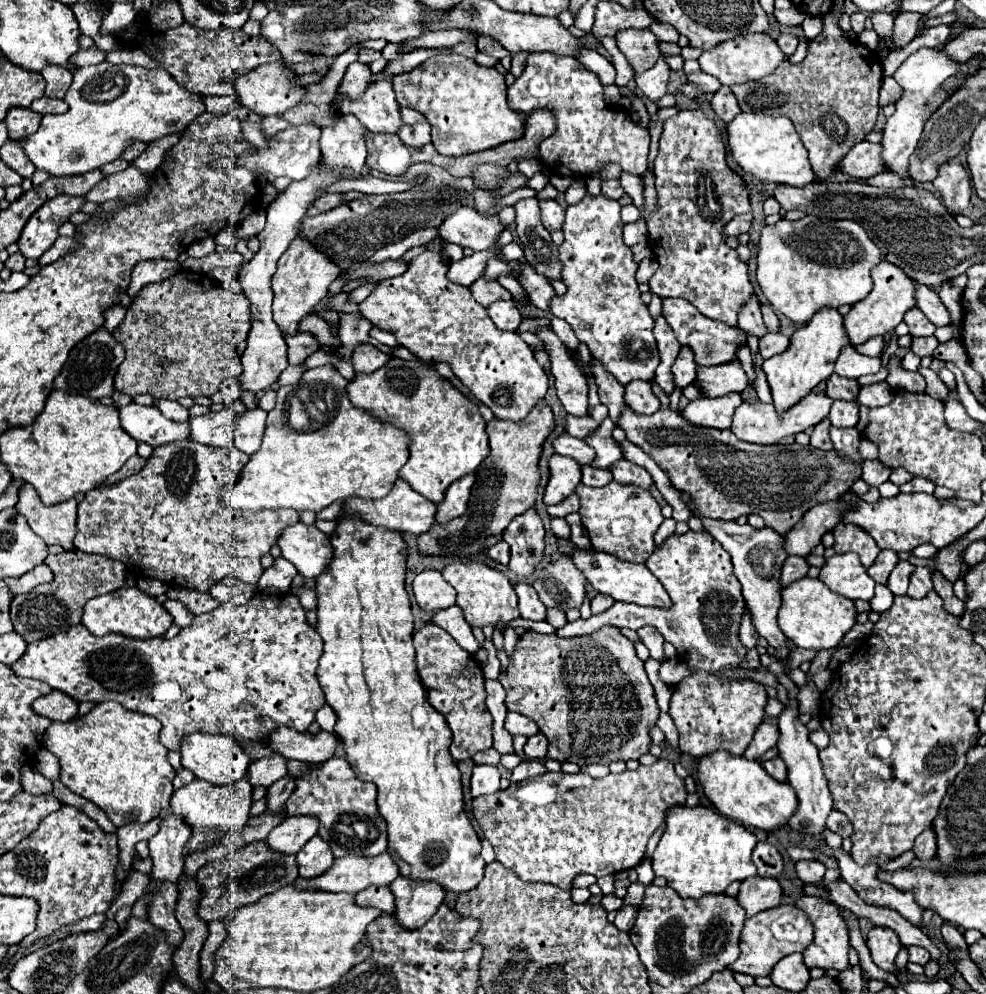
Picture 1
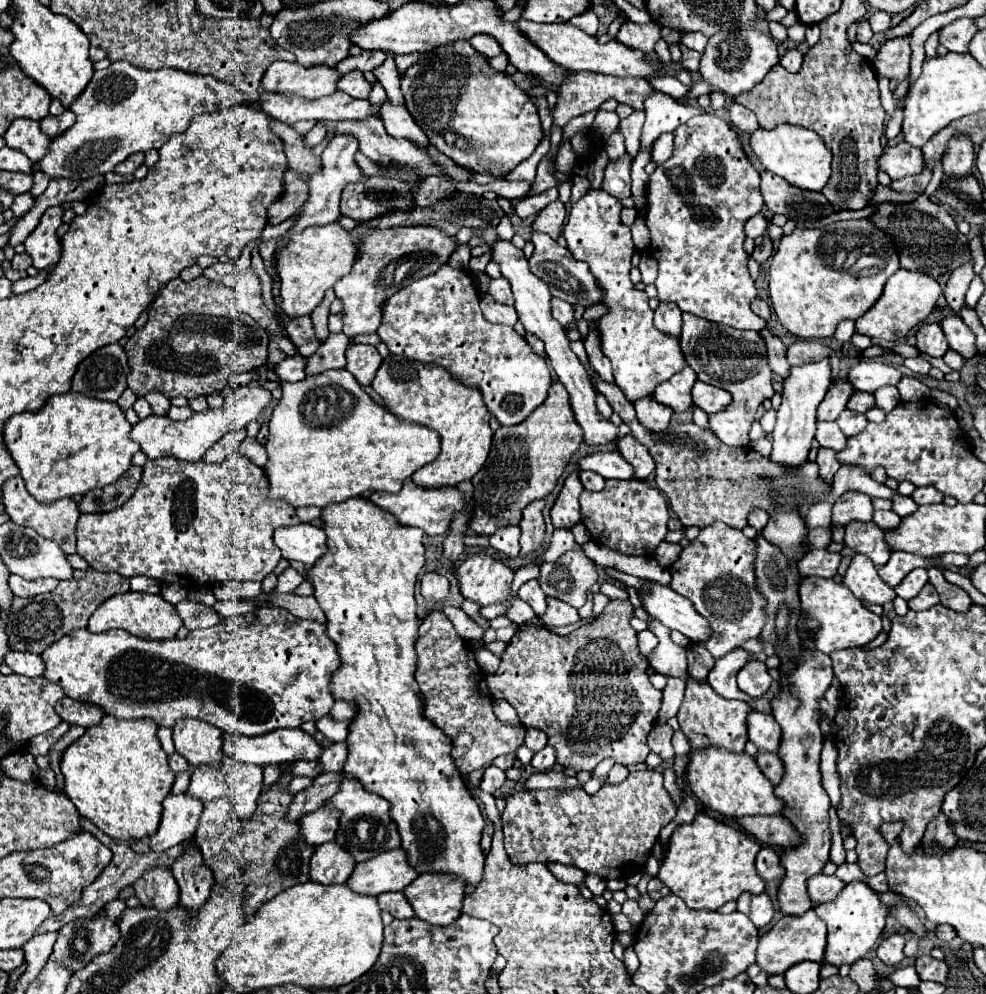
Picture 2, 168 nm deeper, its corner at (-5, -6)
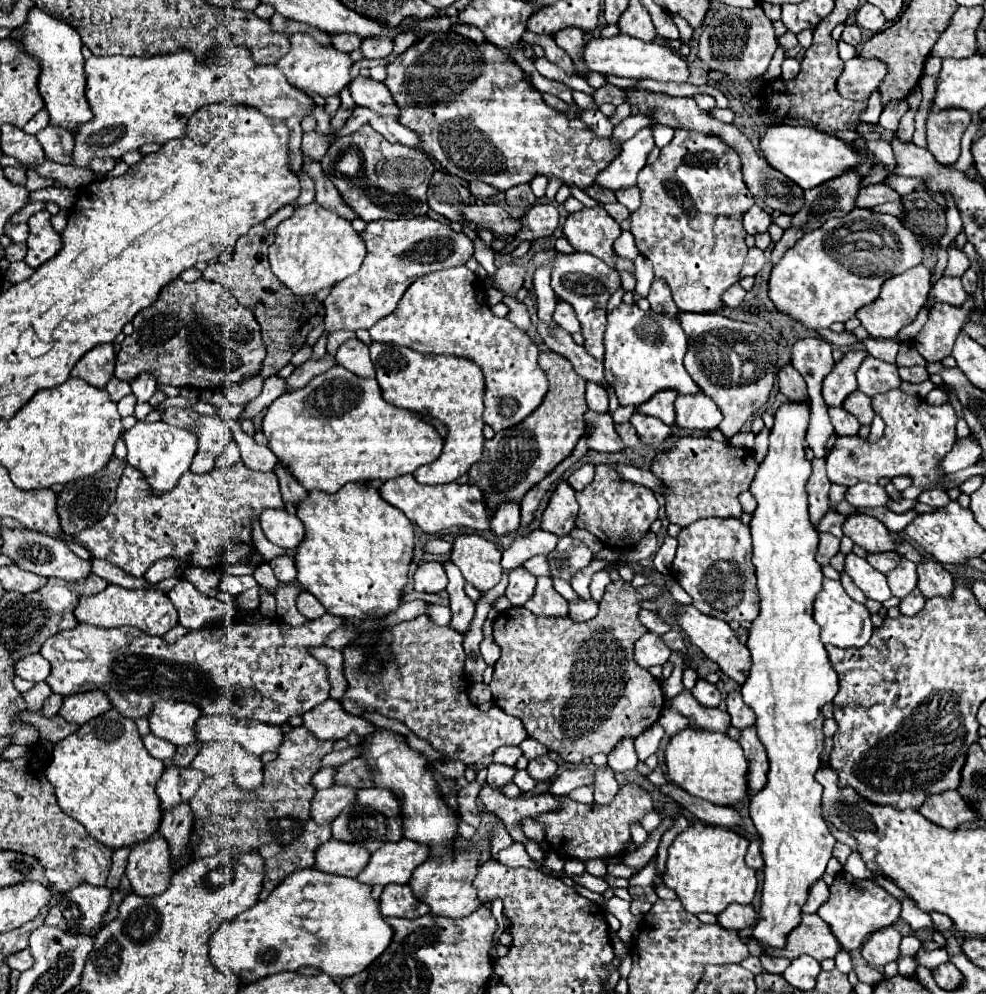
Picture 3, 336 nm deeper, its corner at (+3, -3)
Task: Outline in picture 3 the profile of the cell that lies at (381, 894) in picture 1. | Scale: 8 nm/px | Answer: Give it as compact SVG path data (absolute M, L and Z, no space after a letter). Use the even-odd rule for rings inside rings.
M386 885L380 895L380 909L386 917L422 917L430 913L426 903L412 893L410 885Z

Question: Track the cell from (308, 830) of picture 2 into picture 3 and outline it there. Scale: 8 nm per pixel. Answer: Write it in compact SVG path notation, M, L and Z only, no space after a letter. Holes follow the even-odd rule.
M332 785L322 789L312 799L312 817L316 823L330 823L356 799L356 789L346 785Z

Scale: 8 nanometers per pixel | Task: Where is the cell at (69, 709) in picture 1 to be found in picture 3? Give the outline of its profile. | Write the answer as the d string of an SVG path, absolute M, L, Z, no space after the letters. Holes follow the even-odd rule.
M96 689L96 691L86 691L86 693L76 693L76 695L64 697L60 715L70 723L84 725L90 719L106 713L108 709L112 709L108 695L104 691Z

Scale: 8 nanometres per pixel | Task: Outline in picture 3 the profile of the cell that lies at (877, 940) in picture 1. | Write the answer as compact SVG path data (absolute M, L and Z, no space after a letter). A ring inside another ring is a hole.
M894 927L880 929L868 937L868 941L862 945L862 957L866 963L874 969L882 969L890 961L896 961L900 955L900 941L902 933Z

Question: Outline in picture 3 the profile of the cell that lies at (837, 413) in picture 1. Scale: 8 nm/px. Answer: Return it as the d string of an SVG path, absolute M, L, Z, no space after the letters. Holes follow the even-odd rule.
M830 407L828 415L830 415L830 421L832 421L838 437L850 437L850 435L858 433L858 429L860 429L858 419L854 415L850 415L848 411L844 411L842 407Z

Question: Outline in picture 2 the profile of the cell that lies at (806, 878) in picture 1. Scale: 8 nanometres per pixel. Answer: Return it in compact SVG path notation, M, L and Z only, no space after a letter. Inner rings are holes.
M814 874L812 878L808 878L808 894L810 894L810 900L814 906L820 902L832 902L844 886L846 886L846 882L838 880L836 876Z

